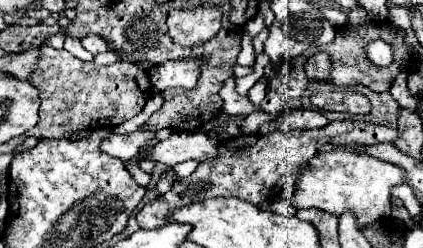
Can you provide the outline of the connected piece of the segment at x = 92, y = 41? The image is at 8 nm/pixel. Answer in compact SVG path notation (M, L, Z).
M89 35L89 37L85 37L81 43L83 43L83 47L89 49L93 55L105 53L105 51L113 51L113 47L109 47L107 41L103 41L103 37L99 37L99 35Z

